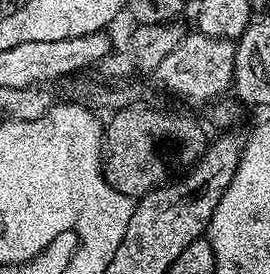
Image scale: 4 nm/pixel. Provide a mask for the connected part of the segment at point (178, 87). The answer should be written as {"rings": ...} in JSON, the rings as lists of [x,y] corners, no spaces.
{"rings":[[[199,32],[185,33],[184,38],[162,60],[156,70],[155,81],[158,80],[172,94],[185,98],[188,102],[211,103],[229,93],[232,85],[232,61],[236,56],[236,42],[226,38],[210,38]]]}

